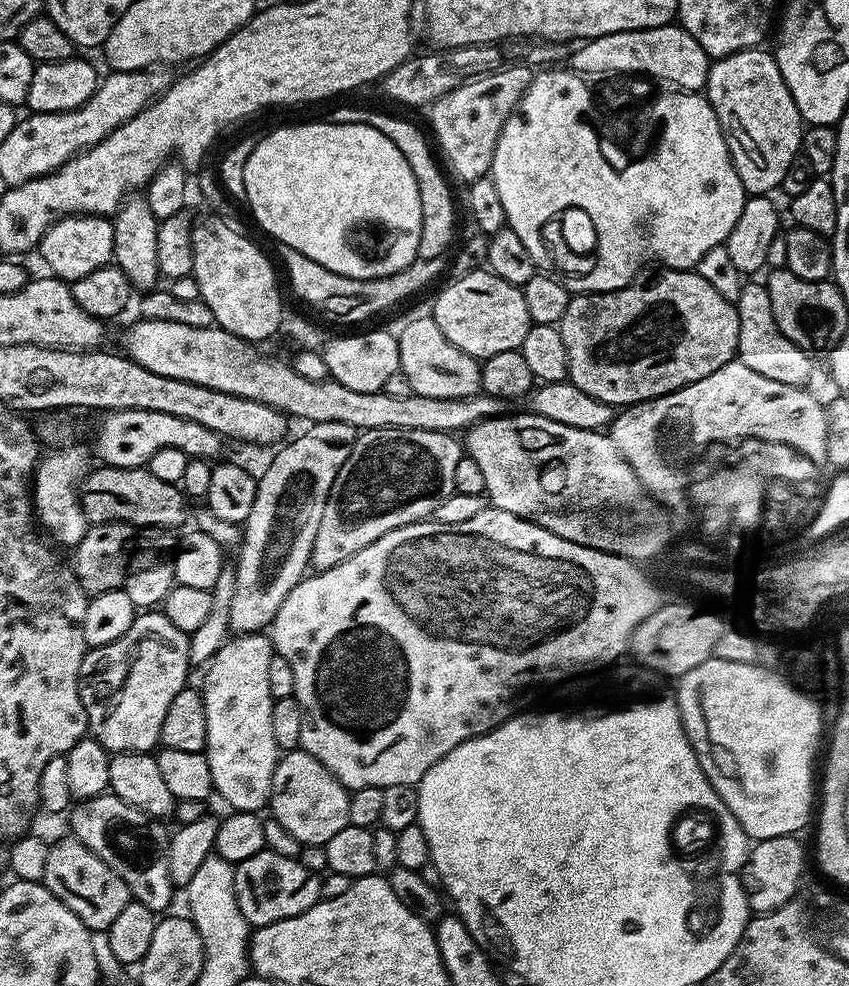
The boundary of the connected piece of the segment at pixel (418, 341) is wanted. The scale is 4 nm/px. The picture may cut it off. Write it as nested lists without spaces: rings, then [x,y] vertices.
[[[431,318],[412,320],[401,332],[400,371],[410,382],[413,393],[426,398],[466,398],[480,392],[481,361],[454,346]]]

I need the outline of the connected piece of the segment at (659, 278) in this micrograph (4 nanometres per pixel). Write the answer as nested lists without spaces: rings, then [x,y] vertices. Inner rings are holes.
[[[670,268],[660,270],[660,273],[648,271],[652,270],[641,271],[632,277],[632,281],[626,287],[613,292],[589,292],[573,295],[572,301],[566,306],[566,314],[562,314],[558,327],[562,334],[562,342],[566,342],[568,380],[574,386],[578,386],[578,390],[586,390],[586,394],[590,394],[590,398],[598,398],[613,406],[627,406],[643,400],[653,400],[659,396],[670,394],[682,386],[698,382],[698,378],[706,378],[706,374],[714,374],[714,370],[718,370],[723,364],[729,364],[736,356],[740,319],[733,301],[722,298],[722,294],[718,294],[718,290],[714,290],[714,286],[710,286],[710,282],[706,282],[706,278],[702,278],[694,270]]]

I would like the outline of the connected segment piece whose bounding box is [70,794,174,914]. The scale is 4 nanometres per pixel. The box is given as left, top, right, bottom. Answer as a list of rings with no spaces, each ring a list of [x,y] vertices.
[[[111,794],[79,801],[71,809],[71,816],[71,835],[98,854],[98,858],[102,858],[102,862],[106,862],[106,866],[126,882],[131,899],[142,902],[142,906],[151,912],[163,913],[174,893],[168,865],[169,829],[164,829],[157,817],[147,816],[140,808],[130,806]]]

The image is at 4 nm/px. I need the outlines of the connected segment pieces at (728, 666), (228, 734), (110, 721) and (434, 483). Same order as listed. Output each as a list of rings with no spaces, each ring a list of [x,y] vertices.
[[[707,660],[679,677],[680,689],[674,692],[684,733],[706,778],[753,841],[796,836],[807,824],[809,827],[814,816],[812,763],[820,744],[820,708],[812,701],[815,699],[762,665]]]
[[[236,634],[228,639],[207,665],[202,691],[206,706],[206,755],[215,795],[221,796],[229,809],[238,812],[263,813],[272,799],[272,779],[278,759],[274,733],[270,730],[270,658],[274,654],[271,639],[264,634]]]
[[[144,610],[137,615],[136,621],[130,626],[130,630],[126,630],[126,634],[122,634],[122,638],[118,638],[106,646],[88,648],[85,651],[82,658],[82,666],[80,667],[80,697],[82,698],[82,706],[86,710],[89,733],[109,754],[117,752],[151,753],[160,744],[160,727],[162,726],[162,718],[166,718],[166,709],[170,707],[170,702],[174,702],[174,694],[178,694],[189,683],[188,668],[190,669],[190,661],[188,659],[188,638],[189,633],[178,630],[178,626],[174,626],[174,622],[170,622],[170,618],[166,618],[163,611]]]
[[[397,428],[361,431],[350,450],[350,458],[342,462],[342,470],[338,470],[330,486],[326,507],[322,509],[322,522],[318,522],[318,534],[314,538],[311,567],[316,572],[330,570],[330,566],[346,562],[350,554],[366,550],[370,542],[378,542],[382,534],[390,534],[390,530],[429,519],[435,508],[456,492],[454,470],[458,467],[461,455],[461,441],[451,432]]]

